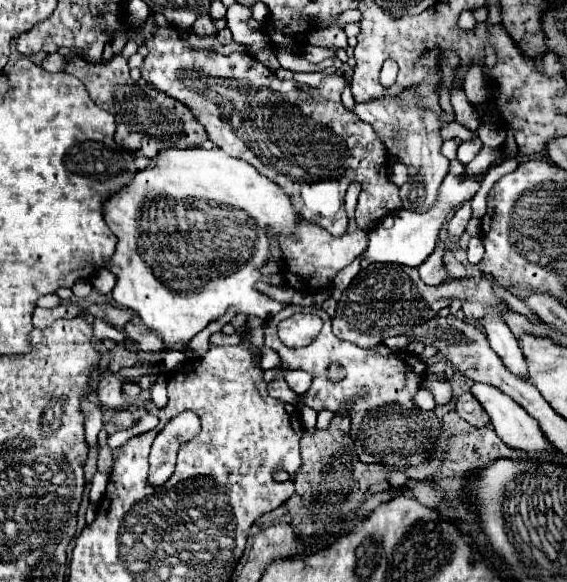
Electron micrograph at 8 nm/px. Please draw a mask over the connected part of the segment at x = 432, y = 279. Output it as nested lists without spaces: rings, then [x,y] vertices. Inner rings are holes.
[[[439,243],[437,249],[419,267],[419,275],[427,285],[439,285],[445,281],[447,275],[441,267],[441,259],[443,259],[443,245]]]

